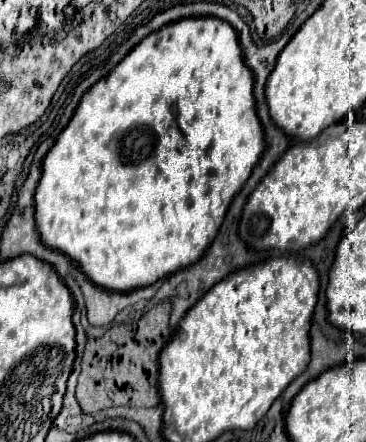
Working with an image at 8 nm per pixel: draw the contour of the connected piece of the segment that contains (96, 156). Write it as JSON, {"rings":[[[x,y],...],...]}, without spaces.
{"rings":[[[214,16],[184,18],[178,22],[166,24],[158,32],[152,32],[150,36],[146,36],[108,76],[100,78],[82,96],[72,120],[60,132],[56,144],[50,148],[50,152],[46,154],[42,162],[42,176],[36,188],[34,208],[36,208],[36,228],[40,232],[44,246],[56,252],[62,252],[74,262],[78,262],[82,272],[96,286],[110,292],[130,292],[136,288],[150,286],[158,282],[160,278],[198,262],[204,250],[214,240],[234,194],[250,178],[252,168],[258,164],[266,148],[262,126],[254,110],[252,86],[254,86],[254,76],[250,74],[250,68],[244,64],[238,34],[228,22],[222,22],[220,18],[214,18]]]}

